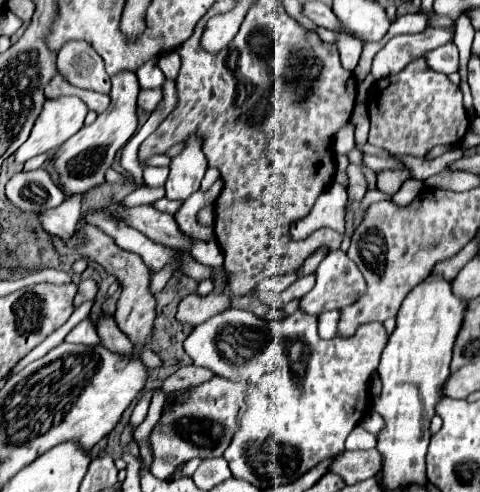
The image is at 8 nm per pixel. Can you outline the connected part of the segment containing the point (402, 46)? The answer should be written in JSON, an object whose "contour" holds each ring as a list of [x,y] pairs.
{"contour":[[[427,28],[419,34],[403,34],[391,38],[377,54],[371,66],[375,78],[385,78],[401,72],[411,60],[423,56],[425,52],[451,42],[455,28]]]}

